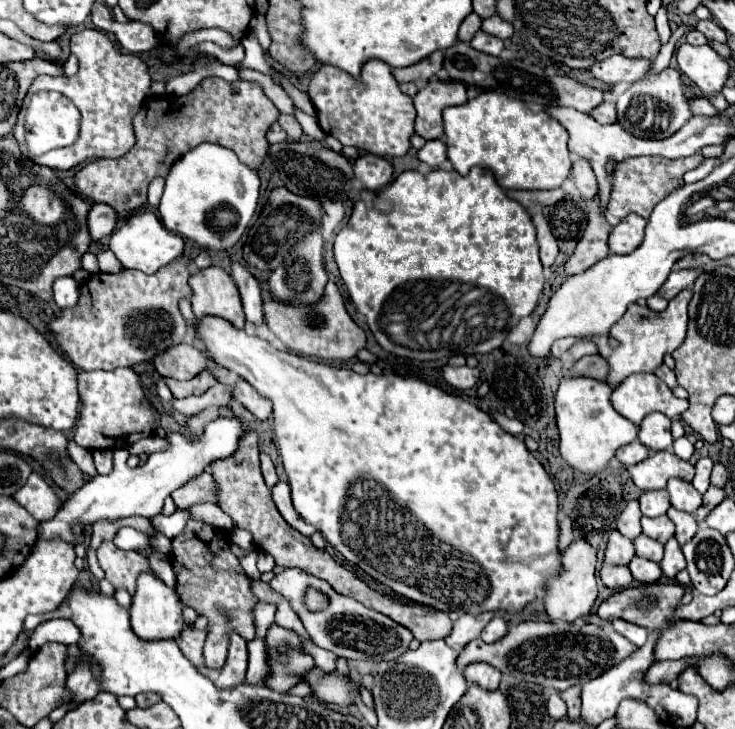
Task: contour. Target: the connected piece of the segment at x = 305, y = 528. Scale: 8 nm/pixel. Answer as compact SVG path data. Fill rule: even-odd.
M278 482L278 484L272 488L272 500L274 500L278 512L282 514L282 518L284 518L292 528L296 528L300 534L312 536L312 534L316 532L316 528L310 526L310 524L306 524L306 522L298 516L298 512L294 510L292 500L290 500L290 486L288 486L288 482Z

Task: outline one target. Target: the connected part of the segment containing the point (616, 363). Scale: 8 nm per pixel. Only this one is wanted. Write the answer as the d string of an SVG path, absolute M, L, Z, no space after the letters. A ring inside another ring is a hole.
M686 288L674 300L670 300L668 308L662 310L662 312L654 312L648 306L642 308L638 304L630 304L626 314L612 326L608 336L602 334L602 336L594 336L592 338L598 344L600 354L604 358L608 358L608 364L610 364L608 384L612 388L616 384L620 384L624 378L628 378L630 374L654 372L662 364L664 354L674 352L674 348L678 348L684 342L686 324L688 324L688 302L690 302L690 298L692 298L692 290ZM610 338L614 338L618 342L616 348L610 346Z

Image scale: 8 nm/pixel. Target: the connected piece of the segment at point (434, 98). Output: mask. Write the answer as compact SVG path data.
M430 80L418 94L414 96L414 106L416 106L416 134L420 134L426 140L436 140L444 138L444 128L442 128L442 110L448 106L458 106L464 104L466 98L466 88L462 82L440 82L440 80Z

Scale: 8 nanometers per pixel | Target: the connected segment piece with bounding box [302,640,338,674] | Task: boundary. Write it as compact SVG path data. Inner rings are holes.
M302 640L302 642L304 642L304 646L306 646L306 650L314 656L316 666L324 673L332 674L332 672L336 670L336 660L338 660L338 656L336 656L336 654L332 654L332 652L328 652L328 650L318 648L318 646L316 646L316 644L312 644L310 640Z

